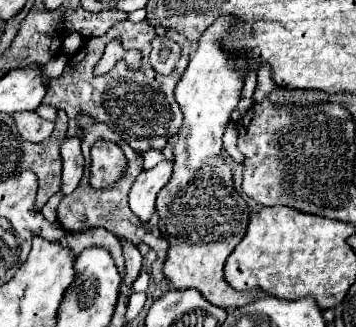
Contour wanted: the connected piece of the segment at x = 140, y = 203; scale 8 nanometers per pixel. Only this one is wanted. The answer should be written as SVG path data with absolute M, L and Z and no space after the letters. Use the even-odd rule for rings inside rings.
M161 161L153 169L141 171L129 191L129 207L145 225L149 225L155 213L155 197L159 189L169 181L171 167L171 161Z

